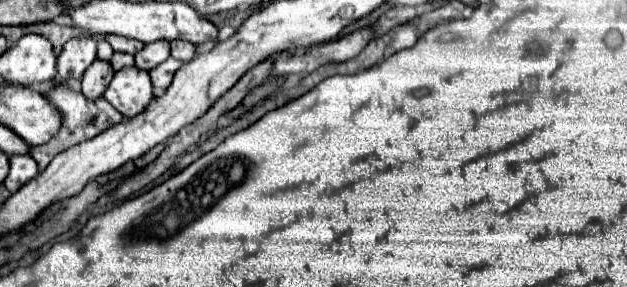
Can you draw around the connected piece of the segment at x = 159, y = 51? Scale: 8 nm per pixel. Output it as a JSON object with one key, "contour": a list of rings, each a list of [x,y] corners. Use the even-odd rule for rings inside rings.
{"contour":[[[157,40],[151,44],[145,44],[141,52],[135,54],[135,66],[141,70],[153,70],[157,64],[165,62],[171,56],[171,46],[167,40]]]}

